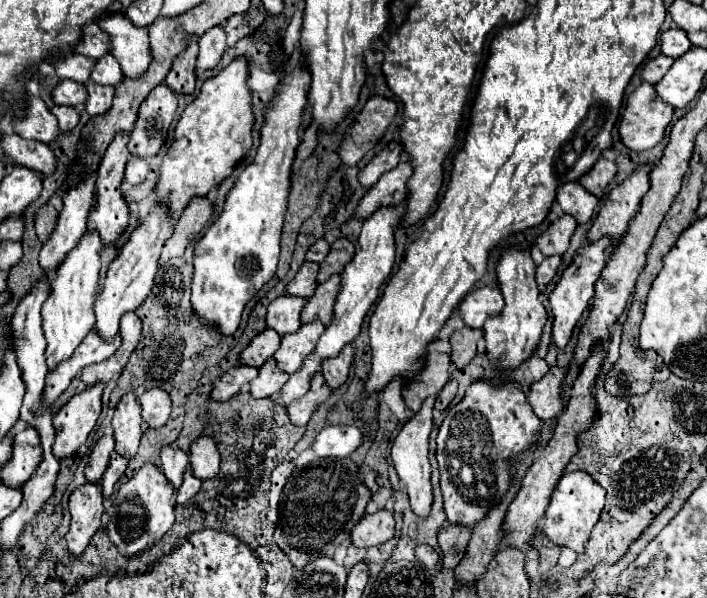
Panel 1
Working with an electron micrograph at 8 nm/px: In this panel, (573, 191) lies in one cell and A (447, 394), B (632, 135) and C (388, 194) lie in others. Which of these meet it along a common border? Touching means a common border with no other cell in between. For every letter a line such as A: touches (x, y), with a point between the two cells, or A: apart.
A: apart
B: apart
C: apart

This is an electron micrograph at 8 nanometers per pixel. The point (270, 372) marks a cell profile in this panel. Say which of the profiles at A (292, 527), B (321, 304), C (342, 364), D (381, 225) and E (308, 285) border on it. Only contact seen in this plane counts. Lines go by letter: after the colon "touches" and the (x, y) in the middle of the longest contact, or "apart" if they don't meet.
A: apart
B: apart
C: apart
D: touches (282, 385)
E: apart

